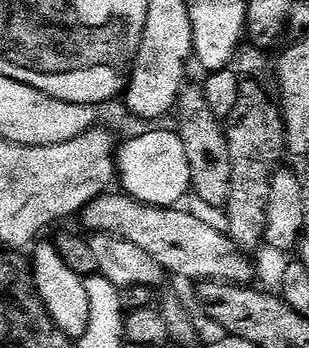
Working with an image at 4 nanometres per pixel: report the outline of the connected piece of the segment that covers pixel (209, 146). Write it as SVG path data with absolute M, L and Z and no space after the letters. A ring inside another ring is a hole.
M182 86L177 97L175 116L177 136L183 141L183 149L187 149L187 161L191 165L191 181L189 186L192 194L198 195L209 207L224 208L231 197L233 178L231 177L231 153L225 136L226 128L222 120L211 113L211 105L207 105L204 86Z

